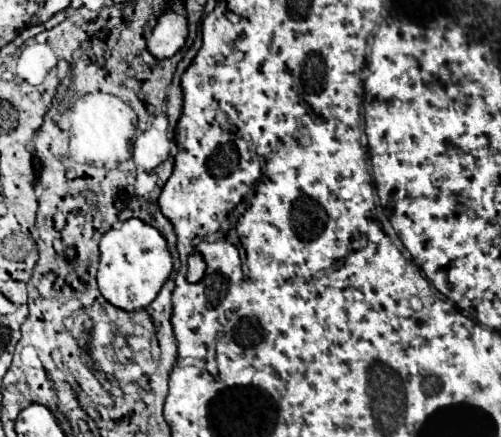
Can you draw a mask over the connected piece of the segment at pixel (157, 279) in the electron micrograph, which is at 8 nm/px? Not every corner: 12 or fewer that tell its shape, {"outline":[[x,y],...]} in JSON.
{"outline":[[140,219],[104,233],[96,281],[118,309],[148,307],[172,273]]}

